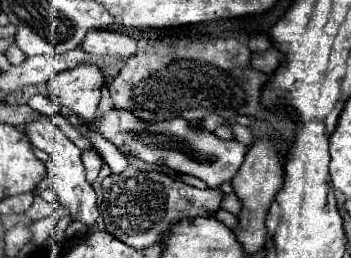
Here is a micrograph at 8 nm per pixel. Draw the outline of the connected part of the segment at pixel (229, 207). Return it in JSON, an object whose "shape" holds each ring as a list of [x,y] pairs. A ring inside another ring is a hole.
{"shape":[[[230,193],[230,195],[226,195],[224,201],[222,201],[222,209],[238,215],[238,211],[242,211],[242,201],[240,201],[234,193]]]}

